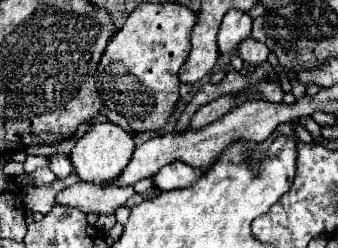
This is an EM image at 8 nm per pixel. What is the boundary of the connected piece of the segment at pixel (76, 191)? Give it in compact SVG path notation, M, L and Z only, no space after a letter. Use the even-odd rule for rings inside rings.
M76 183L64 191L58 193L56 203L58 205L70 205L84 213L96 213L96 215L114 215L116 209L124 207L126 201L134 195L134 187L98 187L92 183Z

